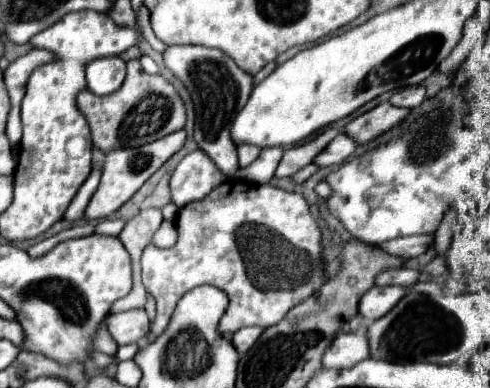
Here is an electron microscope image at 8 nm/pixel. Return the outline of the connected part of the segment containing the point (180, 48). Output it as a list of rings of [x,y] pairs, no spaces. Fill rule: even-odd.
[[[171,45],[163,51],[165,67],[183,81],[187,87],[197,113],[195,125],[195,141],[203,153],[211,157],[211,161],[221,169],[221,173],[231,179],[233,173],[239,169],[235,143],[231,139],[231,125],[235,115],[245,107],[251,95],[251,75],[243,73],[235,61],[225,55],[221,49],[211,49],[203,45]]]

